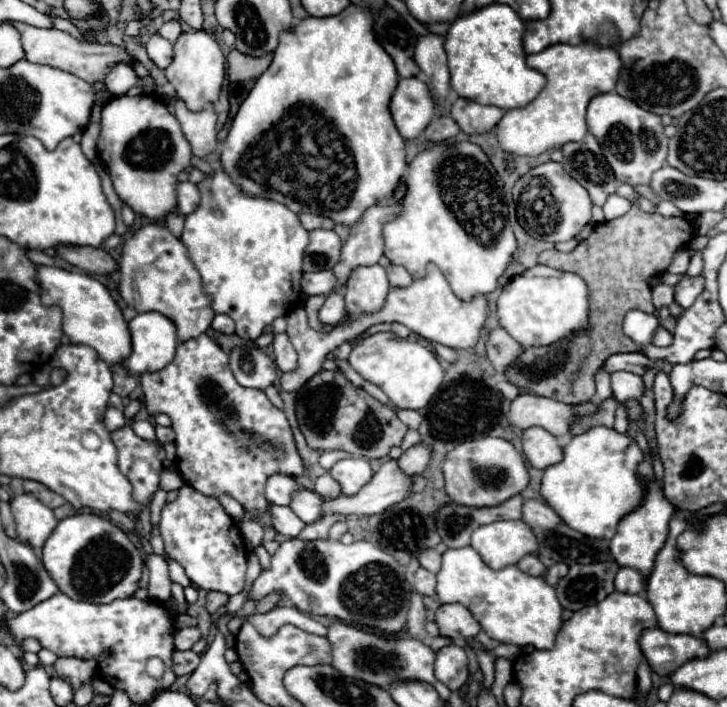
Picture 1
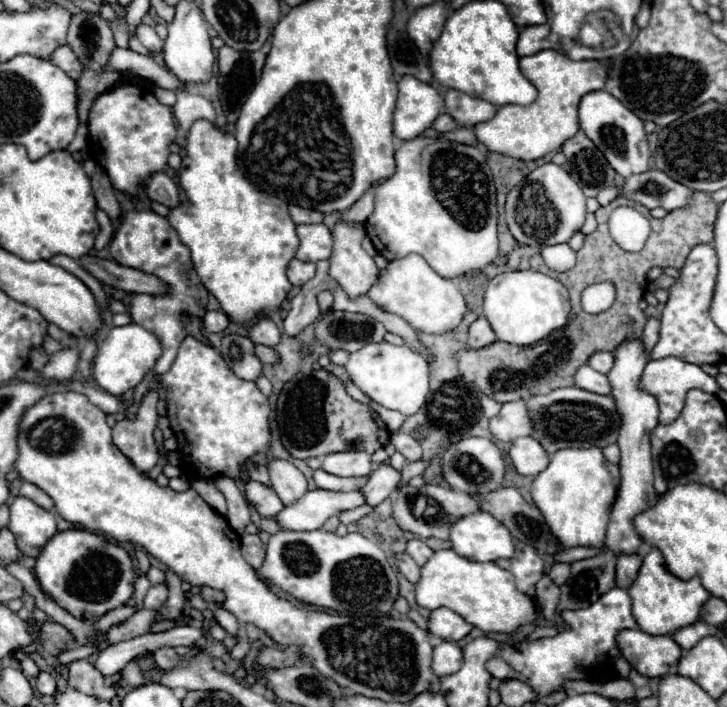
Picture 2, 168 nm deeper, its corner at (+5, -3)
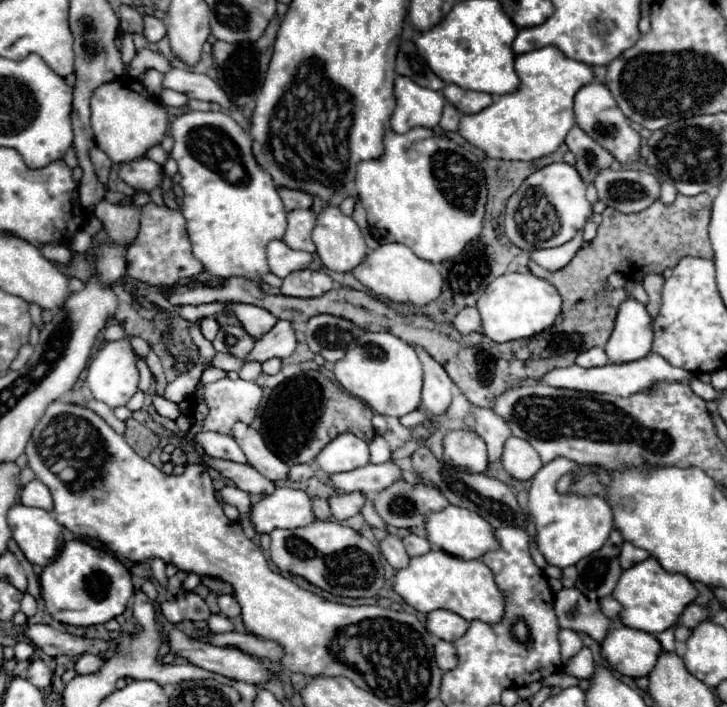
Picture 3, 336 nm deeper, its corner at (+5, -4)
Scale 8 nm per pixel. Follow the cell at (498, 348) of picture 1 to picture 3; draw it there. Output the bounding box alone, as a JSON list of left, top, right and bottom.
[454,307,482,335]

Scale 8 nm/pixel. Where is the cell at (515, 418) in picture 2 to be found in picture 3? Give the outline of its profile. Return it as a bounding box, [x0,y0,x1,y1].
[472,407,510,463]

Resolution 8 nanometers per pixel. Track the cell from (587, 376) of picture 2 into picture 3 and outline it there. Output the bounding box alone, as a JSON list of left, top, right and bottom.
[534,353,692,397]

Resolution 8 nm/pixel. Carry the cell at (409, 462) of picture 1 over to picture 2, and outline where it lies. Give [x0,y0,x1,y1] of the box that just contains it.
[362,464,400,506]

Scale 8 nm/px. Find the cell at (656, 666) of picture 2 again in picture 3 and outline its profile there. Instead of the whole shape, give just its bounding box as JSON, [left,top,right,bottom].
[600,625,662,677]

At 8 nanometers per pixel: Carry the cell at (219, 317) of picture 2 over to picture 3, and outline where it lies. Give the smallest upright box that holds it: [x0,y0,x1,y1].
[200,317,220,341]

